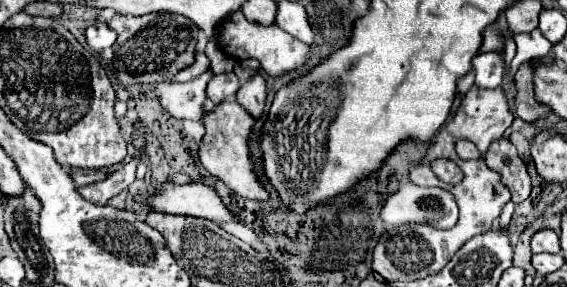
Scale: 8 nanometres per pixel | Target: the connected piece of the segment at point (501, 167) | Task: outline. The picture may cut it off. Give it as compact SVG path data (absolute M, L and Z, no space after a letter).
M497 139L485 153L487 165L501 175L501 183L511 191L511 201L523 203L531 193L531 179L525 163L517 155L515 145L509 139Z

